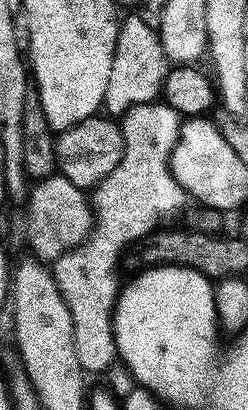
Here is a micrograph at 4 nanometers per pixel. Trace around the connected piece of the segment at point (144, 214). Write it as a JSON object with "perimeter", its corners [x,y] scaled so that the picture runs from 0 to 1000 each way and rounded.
{"perimeter":[[[661,251],[548,256],[540,266],[516,266],[496,278],[480,295],[504,351],[496,388],[480,407],[464,407],[464,417],[448,417],[448,427],[431,427],[431,437],[391,449],[391,459],[367,471],[387,554],[371,556],[347,590],[274,617],[254,617],[210,639],[214,678],[286,763],[302,856],[327,898],[351,910],[415,905],[476,873],[452,773],[488,707],[488,688],[480,690],[480,676],[464,666],[488,617],[528,593],[565,590],[621,566],[653,546],[645,539],[714,522],[754,488],[750,466],[718,449],[685,417],[685,373],[722,339],[734,298],[730,278]]]}

